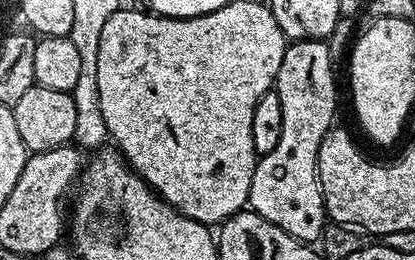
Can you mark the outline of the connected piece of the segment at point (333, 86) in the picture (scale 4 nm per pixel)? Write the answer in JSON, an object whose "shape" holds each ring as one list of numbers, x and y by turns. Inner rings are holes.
{"shape":[[295,40,287,47,284,58,278,61,278,79,276,81,276,91,280,94,280,107,284,114,284,127,282,127,280,133,280,143,276,145,276,150,272,150,272,154,261,157,255,163,254,173,252,174,252,190,250,191,249,207,253,211,259,212,268,222,280,226,280,230,284,230,292,238,303,242,317,241,328,223,326,203,322,197,322,187,318,181,318,155,320,154,320,142,324,142,326,133,330,131,332,125,335,123,334,111,338,108,338,84,334,81,334,68,336,68,336,62,330,57,329,46,326,40]]}

